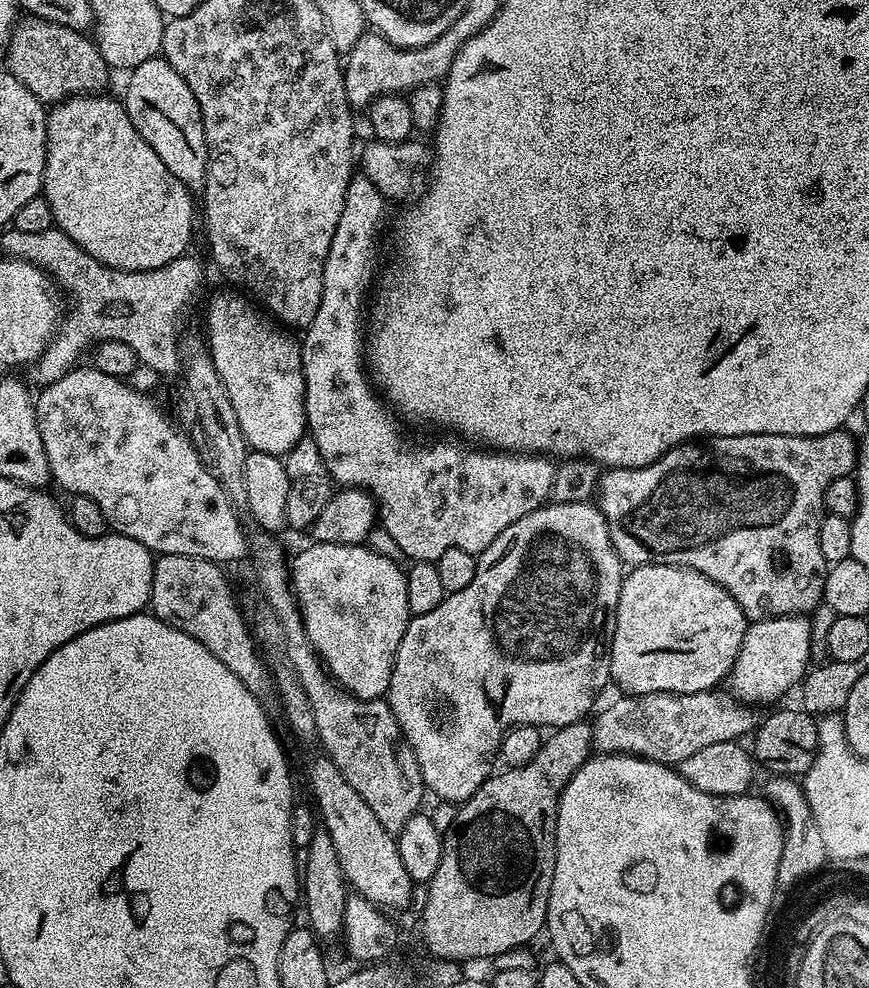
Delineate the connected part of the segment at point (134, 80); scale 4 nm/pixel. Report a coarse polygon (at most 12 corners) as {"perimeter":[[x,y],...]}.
{"perimeter":[[163,58],[127,73],[130,122],[190,190],[208,143],[190,86]]}

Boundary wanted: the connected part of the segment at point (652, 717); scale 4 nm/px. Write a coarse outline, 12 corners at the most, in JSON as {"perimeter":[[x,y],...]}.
{"perimeter":[[731,694],[621,695],[600,754],[678,766],[758,724]]}

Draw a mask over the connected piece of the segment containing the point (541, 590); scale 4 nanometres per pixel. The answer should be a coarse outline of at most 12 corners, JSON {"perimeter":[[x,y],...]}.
{"perimeter":[[549,502],[412,616],[390,703],[469,800],[609,683],[620,555]]}

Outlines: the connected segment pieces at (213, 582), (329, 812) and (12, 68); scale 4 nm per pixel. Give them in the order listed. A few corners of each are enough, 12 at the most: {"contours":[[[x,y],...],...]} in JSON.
{"contours":[[[160,556],[150,612],[264,702],[270,674],[212,560]],[[326,754],[304,776],[345,881],[381,910],[414,882],[396,836]],[[21,19],[7,71],[45,106],[100,94],[110,69],[85,33]]]}

